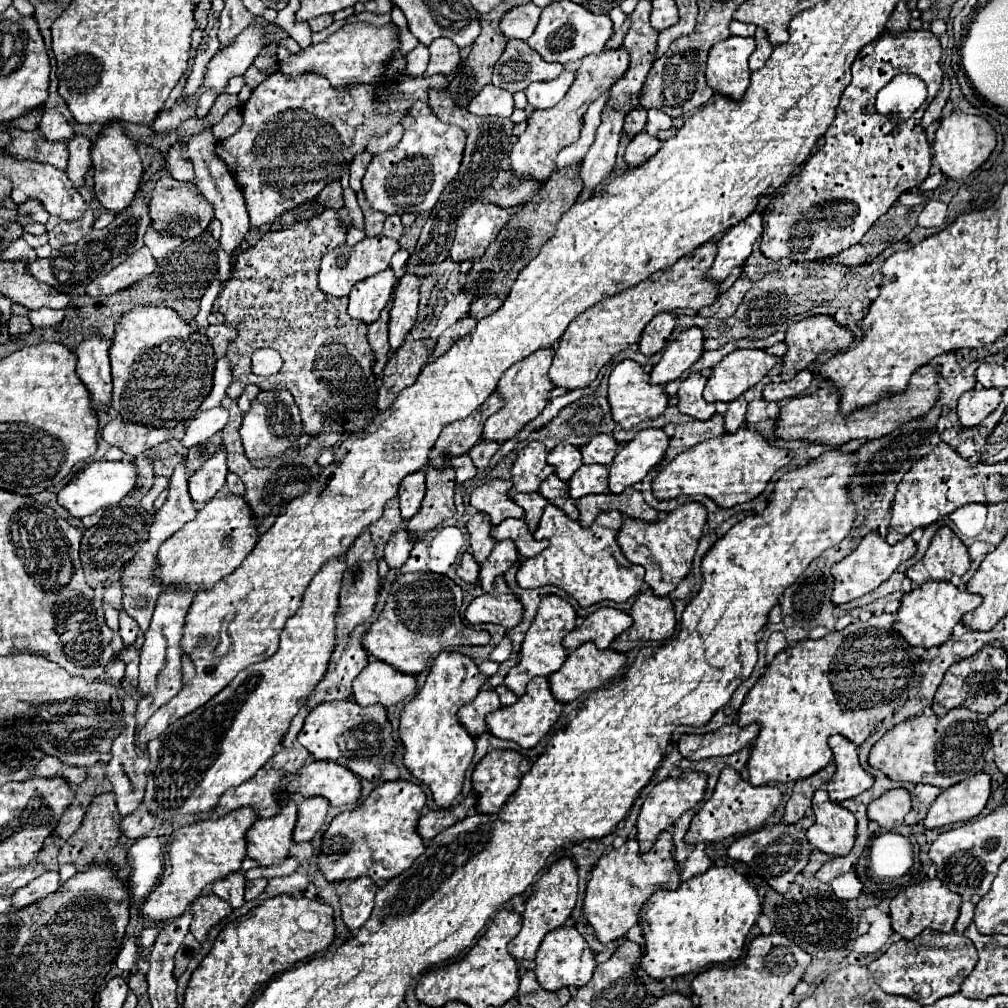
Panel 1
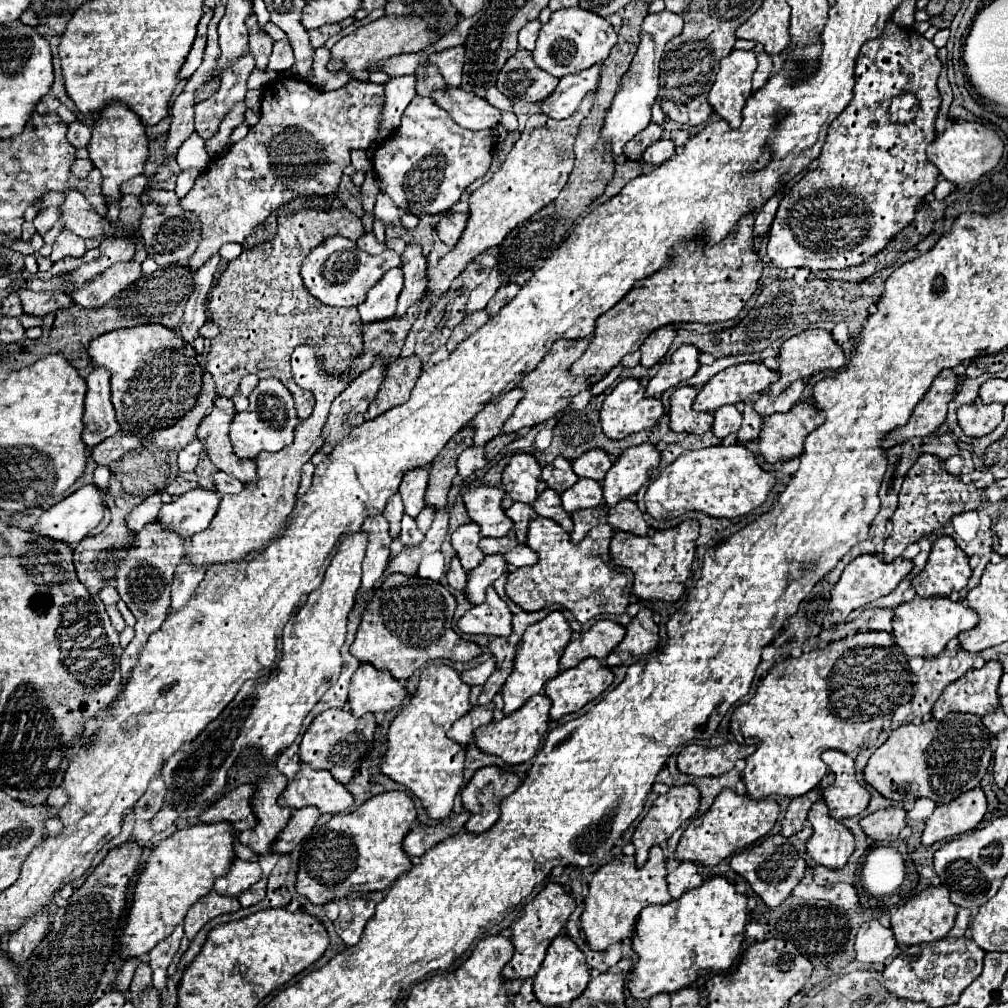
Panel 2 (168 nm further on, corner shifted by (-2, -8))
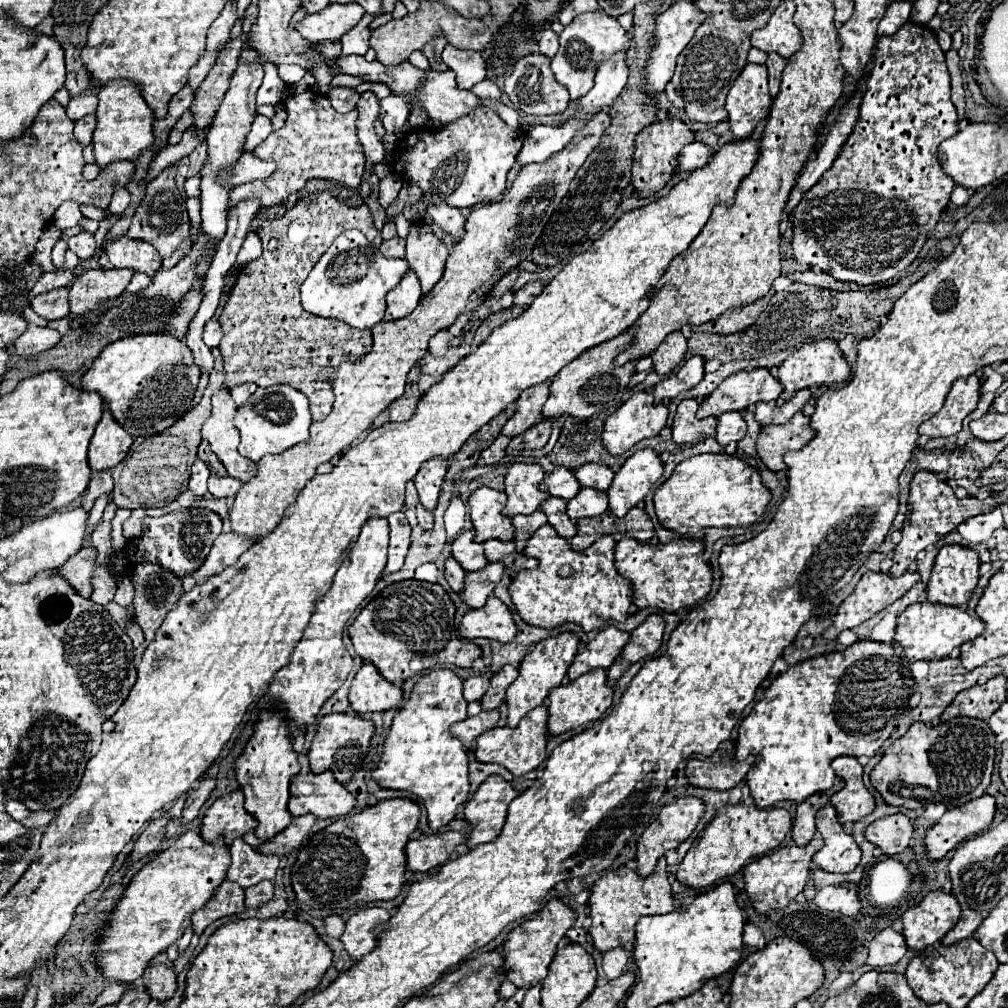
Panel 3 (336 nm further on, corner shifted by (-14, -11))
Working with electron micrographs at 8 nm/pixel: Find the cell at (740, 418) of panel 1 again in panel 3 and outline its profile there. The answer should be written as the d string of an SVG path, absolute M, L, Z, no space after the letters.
M730 411L730 413L722 413L718 417L718 427L716 427L716 441L720 445L728 445L730 441L740 441L746 435L748 427L746 421L742 419L740 413Z

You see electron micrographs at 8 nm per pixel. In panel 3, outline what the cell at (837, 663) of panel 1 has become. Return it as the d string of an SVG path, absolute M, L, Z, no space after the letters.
M866 639L856 641L844 651L806 659L778 675L764 699L758 701L750 715L740 723L736 753L756 757L746 775L754 803L760 809L786 799L802 803L818 791L828 791L834 781L834 771L830 767L832 759L840 755L876 755L906 713L908 699L914 693L914 683L906 657L902 657L894 645Z

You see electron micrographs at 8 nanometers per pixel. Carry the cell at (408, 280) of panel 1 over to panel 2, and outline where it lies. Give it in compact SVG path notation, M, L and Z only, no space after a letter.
M408 244L402 252L402 272L404 288L398 298L396 316L402 316L410 306L414 306L426 290L426 256L422 254L420 244Z

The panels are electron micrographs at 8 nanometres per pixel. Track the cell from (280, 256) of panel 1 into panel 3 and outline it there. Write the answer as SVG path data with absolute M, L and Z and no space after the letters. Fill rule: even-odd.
M328 191L300 199L278 221L260 223L256 233L262 239L264 251L256 261L242 267L222 309L224 337L218 345L224 357L226 373L222 389L232 391L248 381L258 387L290 383L308 397L314 421L328 417L334 395L330 387L318 383L316 367L340 365L342 361L356 361L364 357L372 349L372 333L358 331L356 327L342 323L342 319L322 319L320 315L310 315L302 309L300 285L322 253L346 229L362 231L376 247L382 243L382 235L374 227L372 213L366 205L348 207ZM300 353L308 353L310 359L300 357Z

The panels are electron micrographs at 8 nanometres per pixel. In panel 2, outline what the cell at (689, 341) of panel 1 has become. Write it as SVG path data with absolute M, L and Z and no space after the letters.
M680 346L670 358L660 364L660 370L646 386L646 394L660 398L668 388L674 388L676 384L692 378L700 368L698 354L700 352L694 346Z

